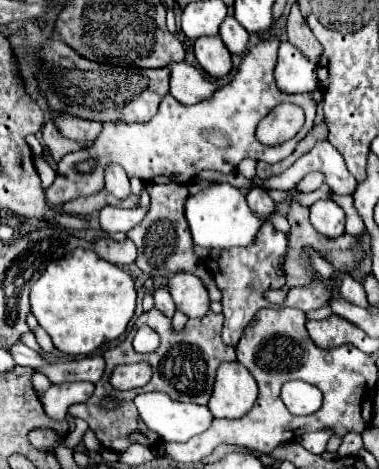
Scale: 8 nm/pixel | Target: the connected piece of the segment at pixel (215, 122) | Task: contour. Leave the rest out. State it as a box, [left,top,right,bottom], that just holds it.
[46,34,316,206]

